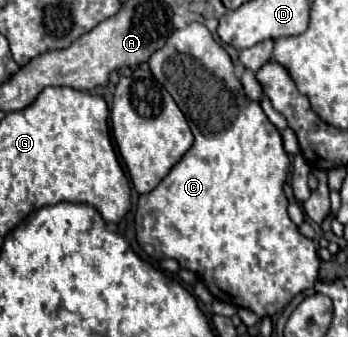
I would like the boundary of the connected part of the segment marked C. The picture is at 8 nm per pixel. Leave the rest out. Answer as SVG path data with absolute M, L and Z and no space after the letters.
M191 22L187 28L183 30L175 30L167 44L157 50L151 58L149 58L149 68L153 72L153 76L165 86L165 90L173 96L173 100L177 102L177 106L181 108L181 112L187 116L187 122L189 122L189 128L195 136L195 142L191 146L191 150L181 158L181 162L165 176L165 180L149 194L143 194L137 202L137 212L135 212L135 232L137 232L137 242L141 244L141 248L157 258L157 260L163 260L163 258L175 258L181 268L187 268L187 270L193 270L195 274L201 276L201 280L205 282L205 286L209 288L209 292L221 300L221 302L227 302L227 304L233 304L237 308L249 308L253 310L259 318L265 318L265 316L275 316L277 312L281 312L299 292L303 290L309 290L313 288L313 284L317 282L317 274L319 274L319 256L317 256L317 248L313 244L313 240L305 238L299 228L291 222L289 214L287 214L287 196L283 192L283 186L287 182L287 172L289 172L289 156L283 148L283 138L279 134L279 130L269 122L269 118L265 116L265 112L261 110L261 104L255 102L255 100L249 100L243 92L243 86L239 82L239 78L235 76L233 72L233 62L229 58L229 54L225 52L225 48L213 40L211 32L207 30L205 24L201 22Z

